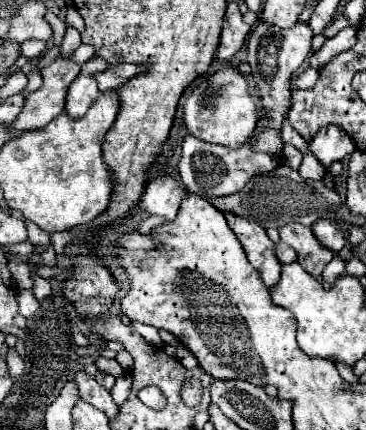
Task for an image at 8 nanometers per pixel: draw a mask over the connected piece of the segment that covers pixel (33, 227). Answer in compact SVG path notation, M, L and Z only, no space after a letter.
M28 220L25 222L32 245L50 245L50 235L46 231L42 231L36 223L30 223Z

